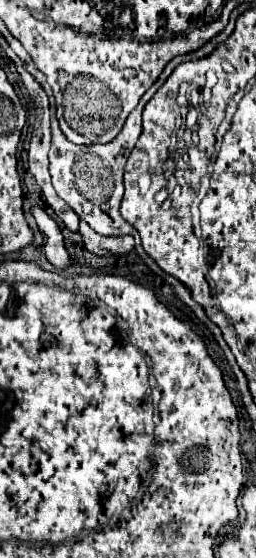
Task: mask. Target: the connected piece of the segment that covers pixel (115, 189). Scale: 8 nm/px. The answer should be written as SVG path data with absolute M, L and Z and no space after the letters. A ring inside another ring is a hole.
M52 109L52 149L50 149L52 185L58 193L58 197L64 199L72 207L74 213L86 211L86 219L90 219L88 225L100 235L106 235L106 237L134 235L134 239L140 239L138 231L134 231L132 225L128 225L126 221L114 223L114 215L110 215L110 211L102 211L102 207L110 207L110 199L118 199L118 203L122 201L124 165L126 165L128 155L140 137L140 133L142 133L142 111L134 109L130 113L130 119L126 119L126 125L122 127L120 135L112 143L90 145L90 147L74 145L60 133L60 127L58 127L58 121L54 117L54 109ZM58 183L62 183L62 191L58 191ZM98 211L102 211L102 215L98 215Z

